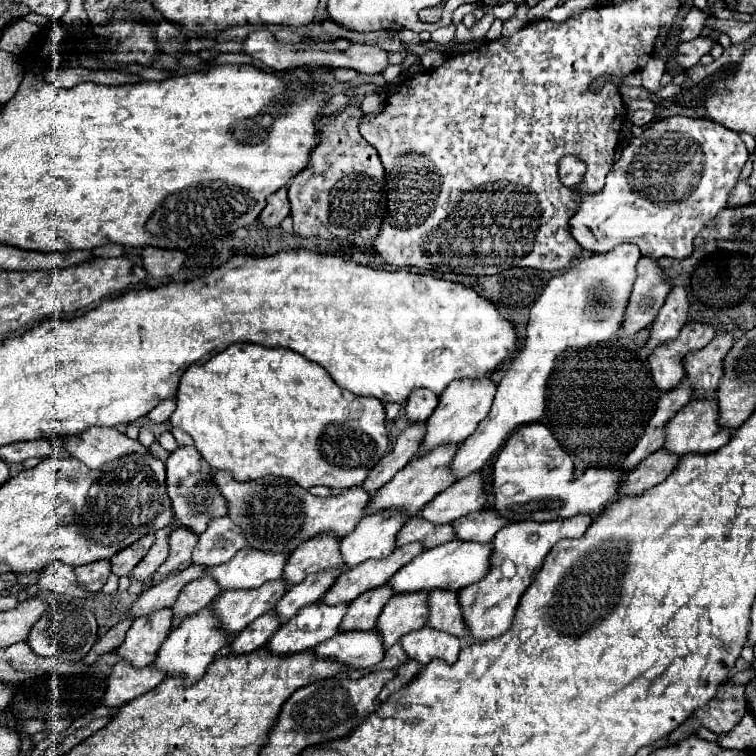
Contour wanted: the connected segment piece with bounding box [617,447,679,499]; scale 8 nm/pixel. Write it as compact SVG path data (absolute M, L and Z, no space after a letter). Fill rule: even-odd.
M665 447L659 449L657 453L651 453L651 457L643 459L639 463L639 467L635 467L627 473L617 499L629 497L629 495L639 495L639 493L659 485L661 481L665 481L671 475L671 471L677 467L677 463L679 463L679 457Z

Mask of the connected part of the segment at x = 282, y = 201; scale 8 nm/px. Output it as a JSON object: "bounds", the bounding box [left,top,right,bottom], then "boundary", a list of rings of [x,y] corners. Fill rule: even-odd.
{"bounds":[259,187,291,227],"boundary":[[[283,187],[267,197],[267,205],[259,215],[259,221],[263,221],[263,225],[267,227],[277,227],[289,213],[291,213],[291,207],[287,199],[287,187]]]}

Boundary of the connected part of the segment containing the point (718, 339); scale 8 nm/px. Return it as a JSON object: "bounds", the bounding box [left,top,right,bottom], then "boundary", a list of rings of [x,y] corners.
{"bounds":[685,333,735,399],"boundary":[[[717,333],[705,347],[691,351],[685,357],[687,379],[695,387],[695,397],[709,399],[717,395],[719,379],[723,377],[723,361],[735,343],[733,333]]]}

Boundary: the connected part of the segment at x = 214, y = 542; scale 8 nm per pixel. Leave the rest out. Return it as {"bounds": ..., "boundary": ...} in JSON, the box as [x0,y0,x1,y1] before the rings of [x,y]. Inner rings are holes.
{"bounds":[193,517,247,567],"boundary":[[[221,517],[211,521],[207,531],[201,533],[193,553],[193,563],[207,567],[223,565],[243,547],[247,547],[243,529],[235,525],[229,517]]]}

